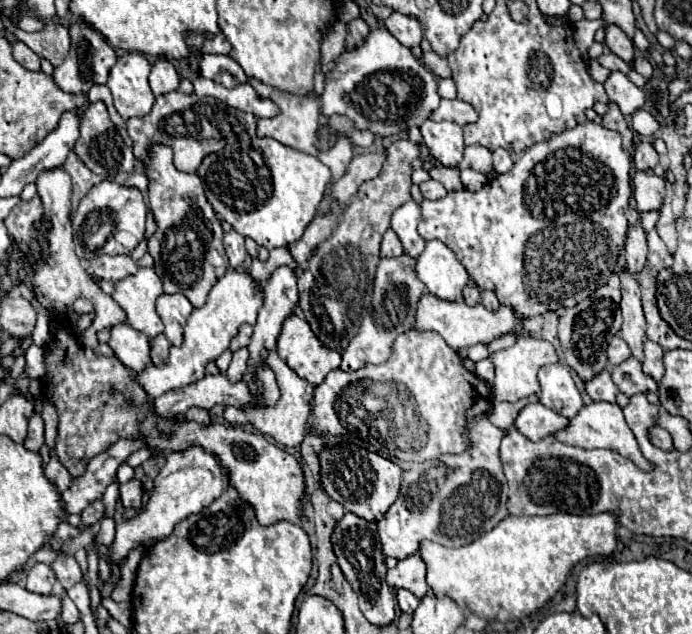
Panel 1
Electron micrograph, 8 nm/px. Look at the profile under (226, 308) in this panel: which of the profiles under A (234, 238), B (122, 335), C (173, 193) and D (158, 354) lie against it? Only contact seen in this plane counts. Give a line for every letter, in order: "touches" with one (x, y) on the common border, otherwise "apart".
A: touches (237, 268)
B: touches (143, 369)
C: touches (210, 289)
D: touches (162, 361)

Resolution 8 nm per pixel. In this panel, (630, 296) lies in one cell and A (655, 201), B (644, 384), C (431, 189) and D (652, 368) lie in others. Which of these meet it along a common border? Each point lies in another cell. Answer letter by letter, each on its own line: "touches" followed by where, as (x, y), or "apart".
A: apart
B: touches (636, 359)
C: apart
D: touches (643, 350)

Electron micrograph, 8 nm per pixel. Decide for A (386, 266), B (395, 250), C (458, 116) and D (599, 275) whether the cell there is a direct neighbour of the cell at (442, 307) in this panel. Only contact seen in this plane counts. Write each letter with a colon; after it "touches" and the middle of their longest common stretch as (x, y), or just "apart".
A: touches (416, 309)
B: apart
C: apart
D: touches (512, 312)

